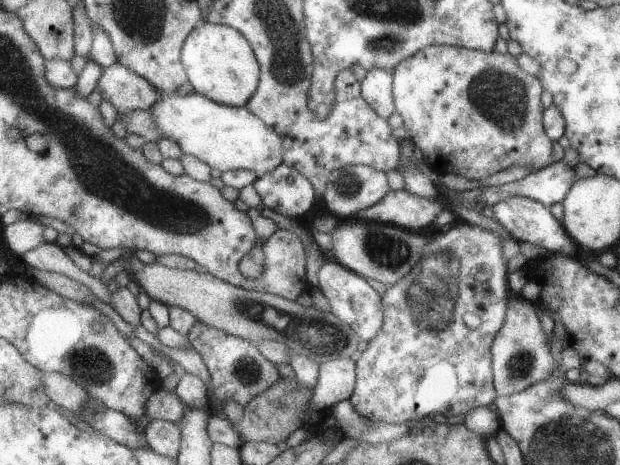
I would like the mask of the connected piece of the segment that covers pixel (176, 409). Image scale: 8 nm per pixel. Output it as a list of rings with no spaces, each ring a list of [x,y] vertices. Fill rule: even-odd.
[[[160,387],[148,398],[148,420],[166,420],[178,424],[186,413],[187,405],[174,393]]]

